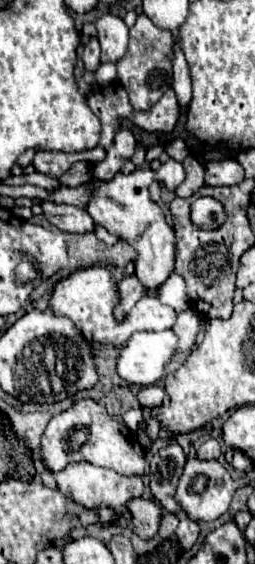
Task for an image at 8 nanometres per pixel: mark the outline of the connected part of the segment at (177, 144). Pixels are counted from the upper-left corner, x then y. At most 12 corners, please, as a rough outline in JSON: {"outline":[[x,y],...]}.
{"outline":[[175,138],[165,150],[173,160],[187,158],[187,146]]}

